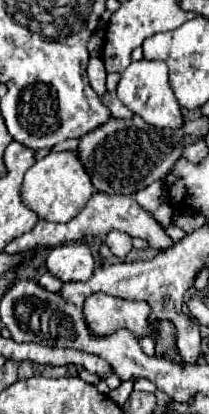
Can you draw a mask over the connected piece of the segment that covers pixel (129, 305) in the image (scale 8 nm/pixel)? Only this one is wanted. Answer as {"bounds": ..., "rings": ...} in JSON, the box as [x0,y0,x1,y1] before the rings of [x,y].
{"bounds":[82,293,154,339],"rings":[[[92,293],[84,301],[82,313],[84,313],[84,321],[90,329],[90,333],[96,335],[96,337],[112,335],[118,329],[128,329],[138,339],[142,339],[144,335],[150,335],[154,331],[154,325],[150,323],[150,305],[146,301],[128,301],[128,299],[112,297],[112,295],[106,295],[106,293]]]}

